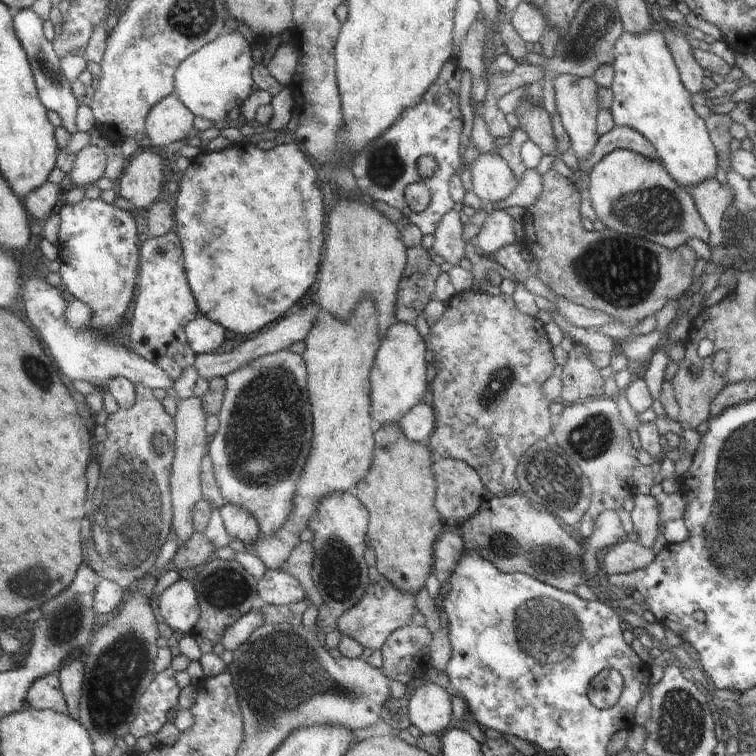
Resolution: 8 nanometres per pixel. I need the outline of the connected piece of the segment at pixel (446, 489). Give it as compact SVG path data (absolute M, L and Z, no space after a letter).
M442 457L432 467L439 490L436 508L446 520L464 522L479 510L485 486L478 473L464 461Z

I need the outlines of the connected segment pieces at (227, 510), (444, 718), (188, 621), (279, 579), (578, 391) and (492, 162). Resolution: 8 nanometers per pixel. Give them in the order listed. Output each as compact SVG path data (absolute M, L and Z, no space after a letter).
M226 503L219 507L219 513L231 538L240 540L248 548L260 540L259 523L249 512L238 505Z
M424 684L408 699L409 719L420 732L438 734L448 728L452 720L450 696L439 684Z
M180 578L166 588L158 598L159 610L174 631L191 634L199 622L200 600L190 579Z
M268 569L258 581L258 594L266 605L299 603L306 598L299 580L282 570Z
M574 344L563 365L561 381L563 389L560 401L564 404L581 402L584 398L601 397L604 394L604 378L599 368L589 359L583 347Z
M480 153L479 159L469 169L473 176L473 191L484 204L490 202L502 202L507 196L516 192L518 180L506 161L492 153Z

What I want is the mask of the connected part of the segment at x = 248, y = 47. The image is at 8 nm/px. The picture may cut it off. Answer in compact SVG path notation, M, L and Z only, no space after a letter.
M237 31L220 36L220 40L214 40L208 48L200 48L200 52L193 52L175 72L174 94L196 116L210 119L220 127L230 124L228 116L232 116L232 108L240 108L256 84L256 76L252 76L252 72L256 72L254 45L260 45L258 39L248 43Z

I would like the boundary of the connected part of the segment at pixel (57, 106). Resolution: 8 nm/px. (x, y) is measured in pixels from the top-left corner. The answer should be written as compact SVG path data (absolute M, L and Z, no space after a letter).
M32 8L20 10L17 16L18 18L15 17L16 30L31 57L31 63L35 71L35 77L44 101L44 106L48 111L56 112L61 118L61 126L66 128L70 134L74 134L78 131L76 127L76 110L80 104L78 104L72 93L72 83L62 73L59 57L53 49L54 43L48 41L44 36L45 21Z

